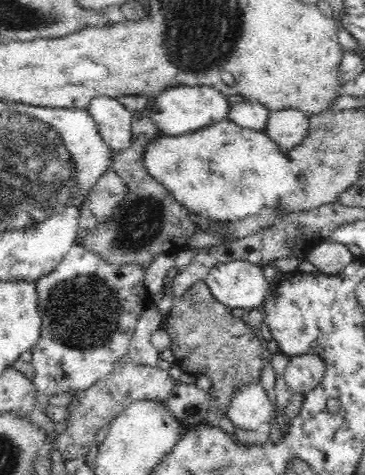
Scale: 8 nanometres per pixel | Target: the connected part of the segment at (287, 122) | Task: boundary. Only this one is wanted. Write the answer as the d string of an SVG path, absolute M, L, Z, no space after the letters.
M296 108L270 111L265 134L277 143L283 152L290 152L307 138L310 117Z

